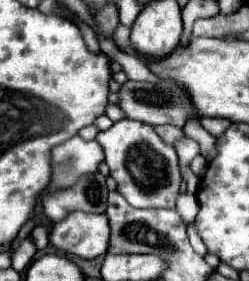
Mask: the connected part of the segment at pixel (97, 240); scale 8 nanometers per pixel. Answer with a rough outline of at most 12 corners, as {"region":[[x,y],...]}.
{"region":[[74,211],[54,223],[50,243],[82,259],[110,245],[106,215]]}

